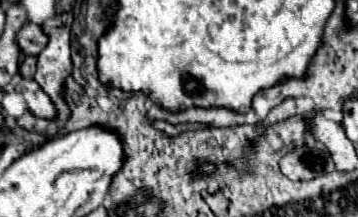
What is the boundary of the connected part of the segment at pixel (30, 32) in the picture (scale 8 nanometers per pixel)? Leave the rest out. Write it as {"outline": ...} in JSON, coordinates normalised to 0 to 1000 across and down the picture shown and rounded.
{"outline":[[[70,106],[70,124],[59,124],[47,152],[47,207],[70,253],[109,253],[131,207],[131,171],[109,115]]]}

